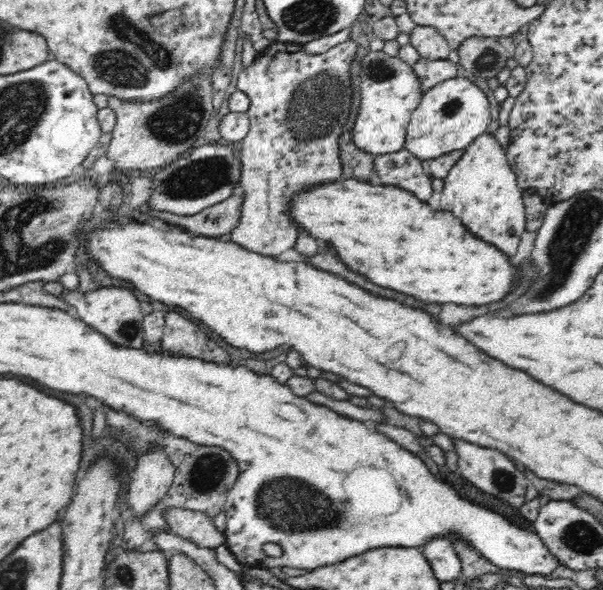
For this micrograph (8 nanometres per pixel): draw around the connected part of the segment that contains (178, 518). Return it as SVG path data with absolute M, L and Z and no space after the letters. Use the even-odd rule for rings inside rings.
M168 508L161 516L172 525L172 532L198 548L217 548L224 543L223 534L216 529L213 520L202 512Z

